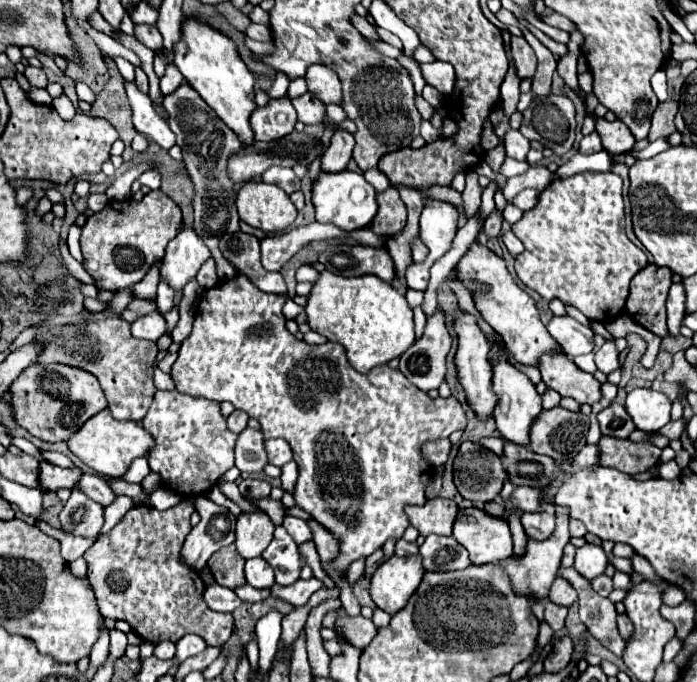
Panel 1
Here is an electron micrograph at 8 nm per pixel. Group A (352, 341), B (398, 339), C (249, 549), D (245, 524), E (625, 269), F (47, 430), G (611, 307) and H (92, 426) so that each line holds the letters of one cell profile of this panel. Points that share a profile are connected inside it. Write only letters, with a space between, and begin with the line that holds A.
A B
C D
E G
F
H

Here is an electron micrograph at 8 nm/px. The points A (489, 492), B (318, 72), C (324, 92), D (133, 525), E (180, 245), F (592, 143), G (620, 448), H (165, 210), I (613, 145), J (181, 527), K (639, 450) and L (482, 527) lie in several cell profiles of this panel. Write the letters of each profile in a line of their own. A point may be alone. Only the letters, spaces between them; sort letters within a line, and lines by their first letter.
A
B C
D J
E
F
G K
H
I
L

